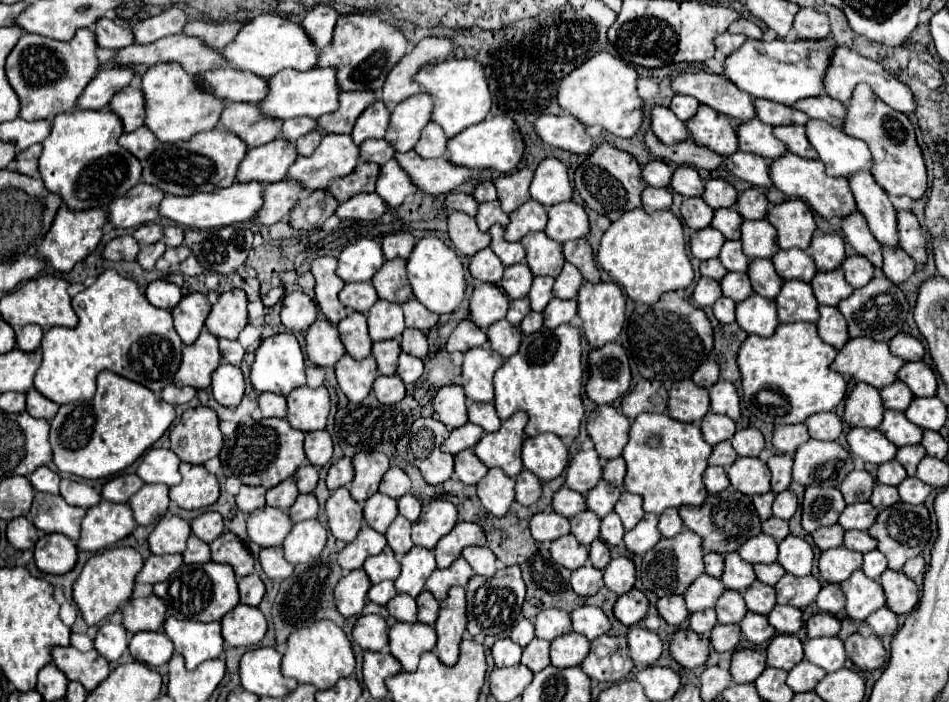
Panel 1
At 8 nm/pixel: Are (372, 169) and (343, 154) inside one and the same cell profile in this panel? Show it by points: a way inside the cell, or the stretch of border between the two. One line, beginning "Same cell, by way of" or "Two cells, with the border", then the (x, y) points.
Two cells, with the border (325, 189), (336, 179), (348, 176), (360, 161)

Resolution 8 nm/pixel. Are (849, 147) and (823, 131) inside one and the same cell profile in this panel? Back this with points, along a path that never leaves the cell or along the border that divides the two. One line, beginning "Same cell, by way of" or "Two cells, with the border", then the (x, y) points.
Same cell, by way of (837, 135)

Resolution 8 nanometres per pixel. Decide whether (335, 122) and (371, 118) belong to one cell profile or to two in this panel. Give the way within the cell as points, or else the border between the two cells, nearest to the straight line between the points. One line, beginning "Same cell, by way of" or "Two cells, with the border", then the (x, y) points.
Two cells, with the border (351, 135), (357, 118), (363, 113), (363, 110), (365, 110), (365, 108), (368, 108), (372, 103), (375, 103), (378, 99)

